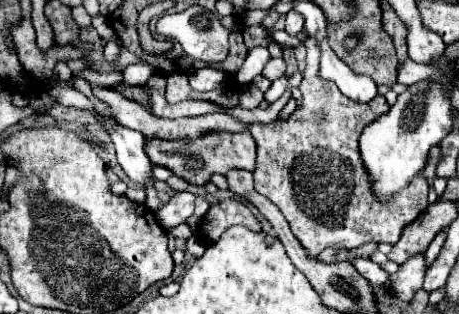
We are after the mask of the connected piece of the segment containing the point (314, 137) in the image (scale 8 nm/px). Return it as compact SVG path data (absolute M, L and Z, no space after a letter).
M308 37L306 39L306 71L304 71L304 79L300 83L300 91L302 91L302 107L298 107L288 119L276 119L272 123L242 123L240 119L228 115L228 113L208 113L202 117L182 117L182 119L162 119L162 117L154 117L148 109L144 109L142 105L138 105L136 101L130 101L126 97L122 97L120 93L112 91L112 89L102 89L102 87L92 87L94 95L98 99L102 99L104 103L108 103L112 107L112 113L116 117L116 121L128 129L136 129L140 131L146 139L198 139L206 133L214 133L214 131L228 131L228 133L244 133L250 131L256 145L258 145L258 167L254 169L254 187L258 193L266 195L274 205L280 207L280 211L284 213L286 221L290 223L290 229L294 233L294 237L302 243L302 247L306 249L306 253L310 253L310 257L318 257L320 251L324 251L326 247L334 247L334 249L356 249L362 247L366 243L392 243L398 241L398 237L402 235L402 229L406 229L406 225L410 225L412 221L418 219L420 213L424 213L424 209L428 207L428 181L424 177L414 179L408 189L404 189L398 197L394 197L394 201L390 205L382 205L376 201L376 197L370 191L370 183L368 183L368 175L366 169L362 165L360 159L360 151L358 151L358 137L362 133L362 129L366 127L366 123L374 121L376 117L380 117L382 113L386 113L390 109L386 97L378 95L368 103L360 103L360 101L350 101L350 97L342 95L340 89L332 83L332 81L324 81L318 77L318 63L320 63L320 49L318 43Z

